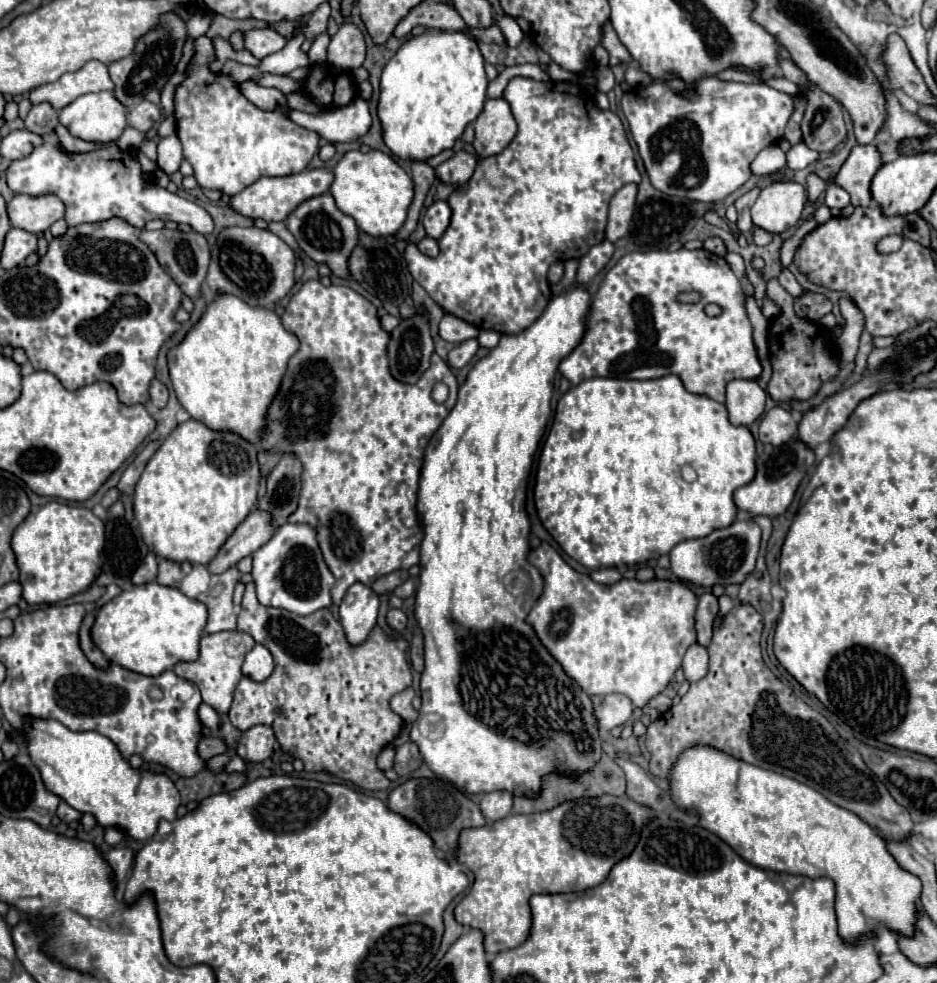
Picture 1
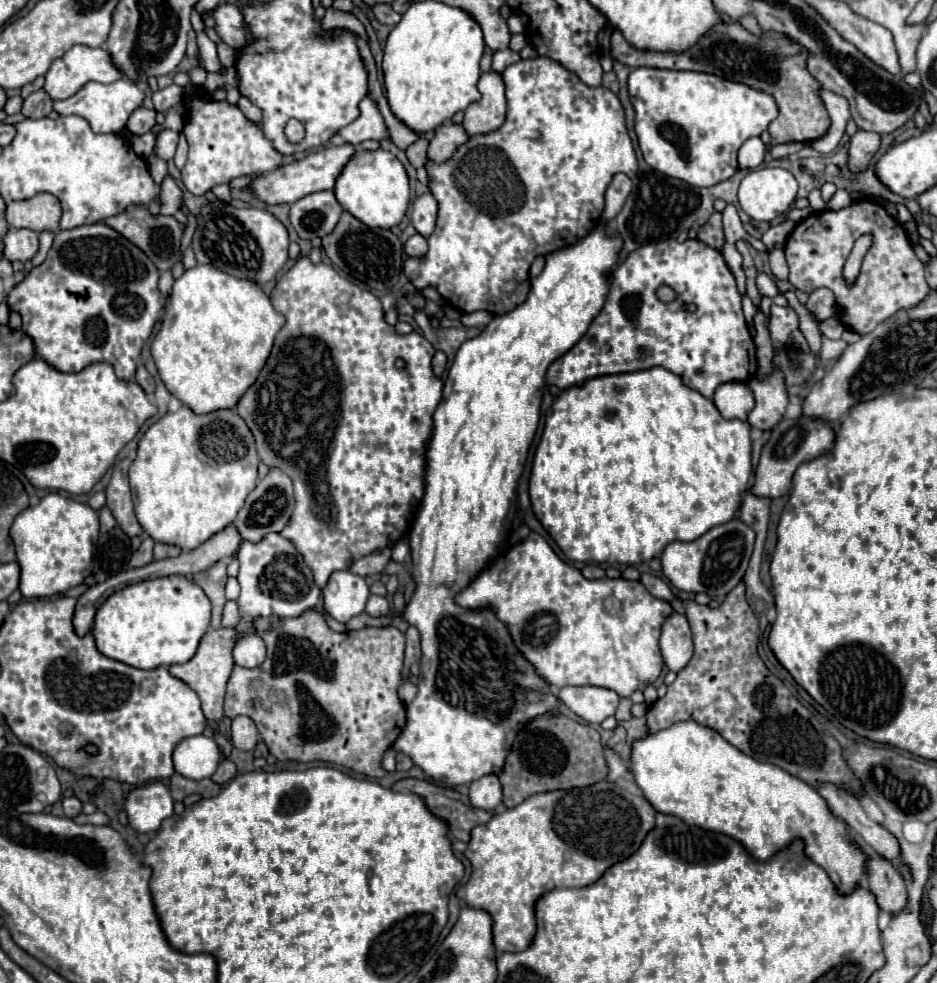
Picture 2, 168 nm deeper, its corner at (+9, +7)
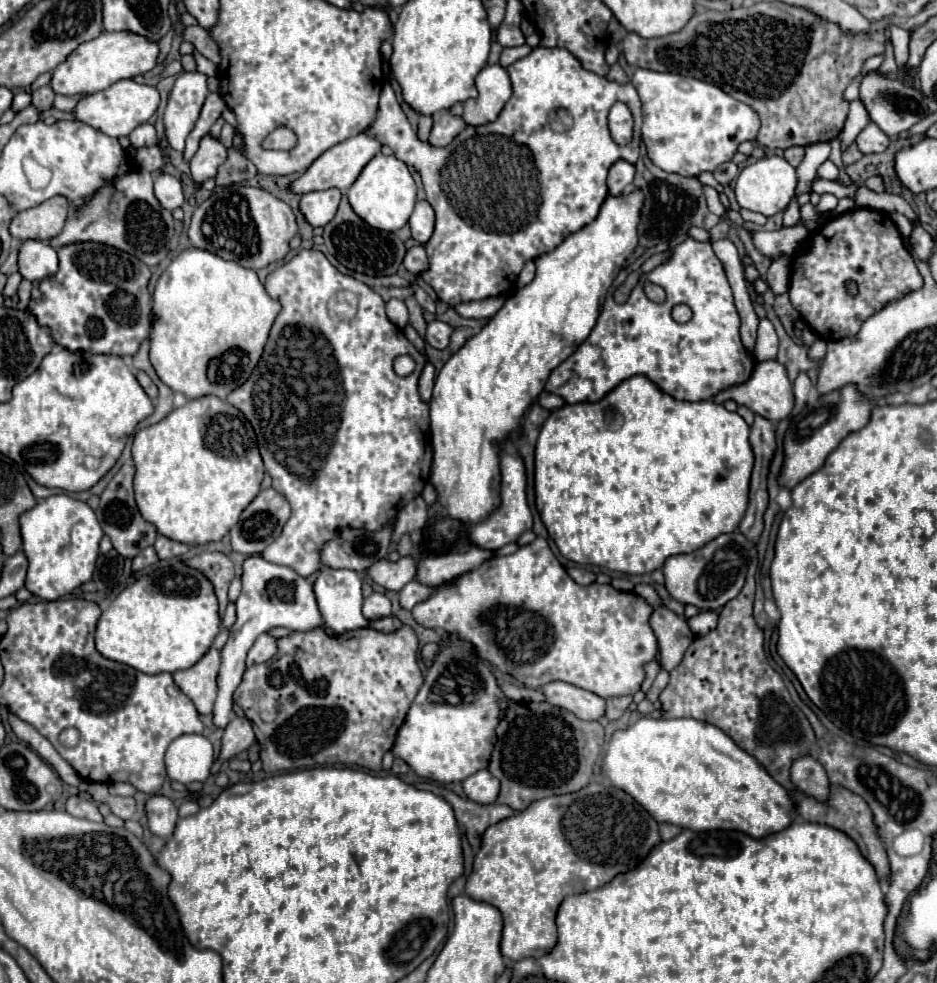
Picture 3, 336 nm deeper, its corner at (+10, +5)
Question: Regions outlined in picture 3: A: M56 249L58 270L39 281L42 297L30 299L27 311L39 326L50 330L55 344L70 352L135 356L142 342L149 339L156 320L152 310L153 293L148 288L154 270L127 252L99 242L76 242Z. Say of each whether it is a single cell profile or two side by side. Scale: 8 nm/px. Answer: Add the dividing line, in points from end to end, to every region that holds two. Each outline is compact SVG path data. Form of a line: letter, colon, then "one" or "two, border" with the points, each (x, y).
A: one

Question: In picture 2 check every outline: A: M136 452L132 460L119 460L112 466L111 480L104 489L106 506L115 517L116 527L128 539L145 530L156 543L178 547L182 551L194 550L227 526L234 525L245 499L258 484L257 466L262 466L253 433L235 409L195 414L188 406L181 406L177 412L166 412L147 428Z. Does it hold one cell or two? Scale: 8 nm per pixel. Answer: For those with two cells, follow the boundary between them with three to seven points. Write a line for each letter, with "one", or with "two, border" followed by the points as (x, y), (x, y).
A: two, border (132, 460), (127, 471), (127, 477), (133, 496), (133, 513), (143, 530)

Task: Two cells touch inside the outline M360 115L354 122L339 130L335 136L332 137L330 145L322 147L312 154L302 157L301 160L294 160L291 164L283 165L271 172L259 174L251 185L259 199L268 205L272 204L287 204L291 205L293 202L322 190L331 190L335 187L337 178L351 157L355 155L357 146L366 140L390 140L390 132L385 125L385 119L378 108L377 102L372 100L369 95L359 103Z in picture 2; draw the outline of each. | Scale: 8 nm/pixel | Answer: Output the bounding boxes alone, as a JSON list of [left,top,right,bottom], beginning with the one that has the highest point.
[[330,95,390,146],[251,143,356,205]]

